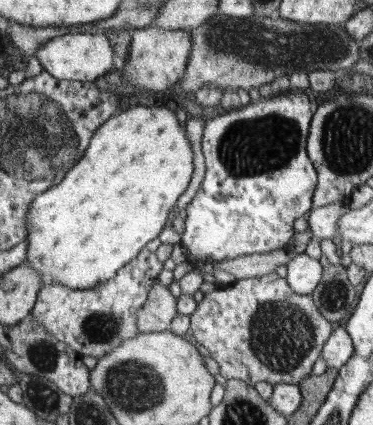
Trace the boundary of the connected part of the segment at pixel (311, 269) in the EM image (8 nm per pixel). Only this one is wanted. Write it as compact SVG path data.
M306 252L297 253L287 266L287 285L292 292L311 295L319 284L323 272L320 260L311 258Z

